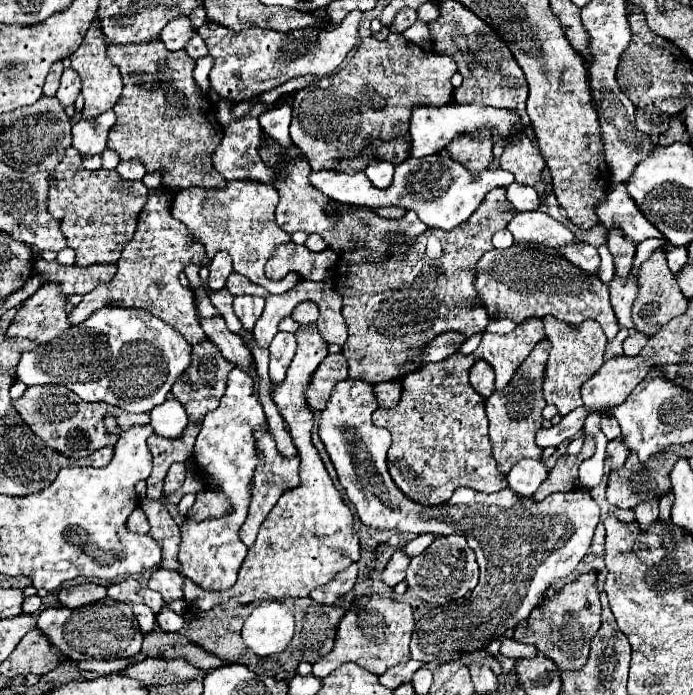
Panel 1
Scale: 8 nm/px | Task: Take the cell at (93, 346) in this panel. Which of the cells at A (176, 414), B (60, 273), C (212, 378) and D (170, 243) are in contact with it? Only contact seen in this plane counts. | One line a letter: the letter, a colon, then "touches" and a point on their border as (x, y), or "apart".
A: touches (160, 404)
B: apart
C: touches (182, 372)
D: touches (142, 309)

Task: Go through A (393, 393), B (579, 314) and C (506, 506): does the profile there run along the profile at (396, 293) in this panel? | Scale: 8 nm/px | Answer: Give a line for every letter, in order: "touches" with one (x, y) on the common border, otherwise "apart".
A: touches (387, 381)
B: touches (475, 287)
C: touches (362, 379)

